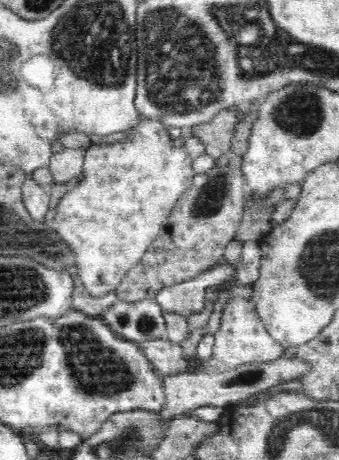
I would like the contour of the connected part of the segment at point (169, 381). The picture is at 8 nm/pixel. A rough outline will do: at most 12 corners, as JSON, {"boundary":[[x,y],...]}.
{"boundary":[[284,354],[219,374],[167,375],[165,426],[199,406],[230,407],[297,380],[311,364]]}

